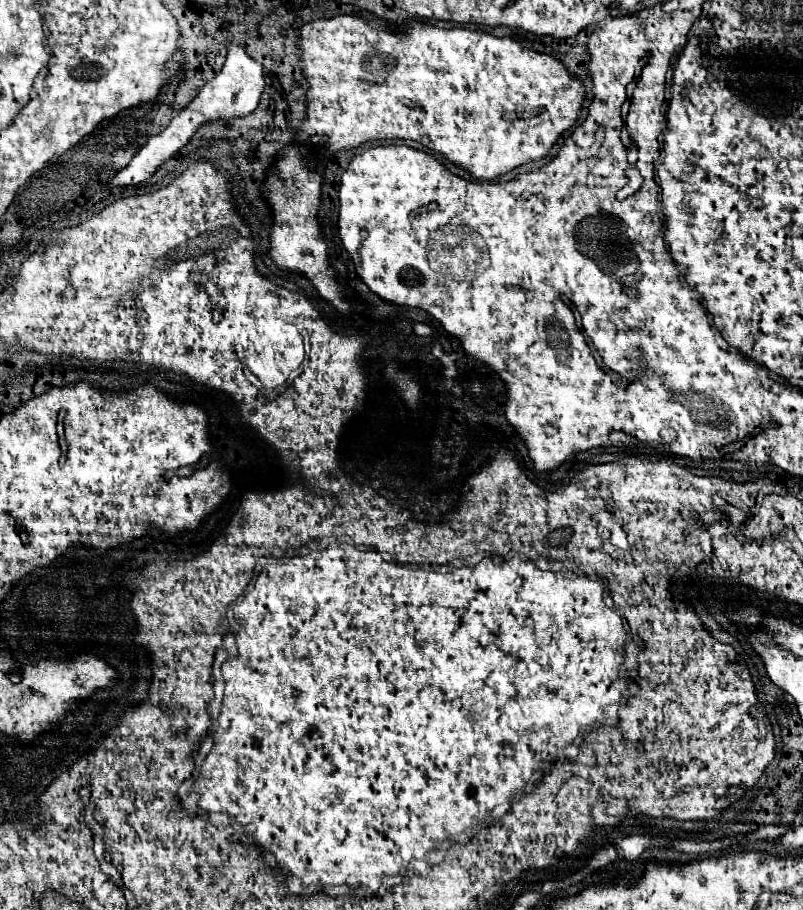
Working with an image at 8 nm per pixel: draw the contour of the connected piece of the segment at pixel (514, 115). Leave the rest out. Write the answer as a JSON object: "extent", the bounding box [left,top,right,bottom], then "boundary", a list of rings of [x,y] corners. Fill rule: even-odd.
{"extent":[301,15,583,179],"boundary":[[[341,15],[341,17],[333,17],[333,19],[321,19],[309,25],[303,25],[301,29],[301,61],[303,61],[303,75],[309,81],[309,91],[307,91],[307,121],[301,125],[301,131],[307,137],[323,137],[329,143],[331,151],[341,151],[341,149],[353,149],[359,147],[367,141],[381,141],[381,139],[413,139],[423,143],[425,147],[443,153],[449,161],[461,165],[463,169],[467,169],[471,175],[475,175],[477,179],[495,179],[527,161],[539,159],[543,155],[547,155],[547,151],[551,149],[551,145],[557,141],[557,137],[567,131],[581,109],[583,103],[583,85],[573,79],[567,69],[553,59],[551,55],[545,53],[537,53],[531,51],[527,47],[521,47],[517,41],[513,41],[511,37],[493,37],[489,33],[483,31],[475,31],[475,29],[463,29],[463,27],[435,27],[431,23],[419,23],[419,21],[411,21],[411,27],[405,33],[393,33],[391,29],[385,27],[375,27],[371,23],[367,23],[361,17],[351,17],[351,15]]]}

